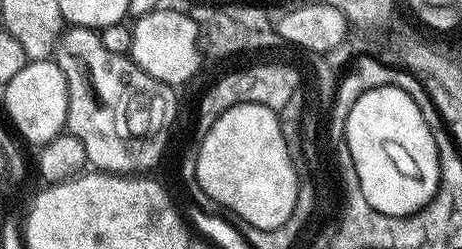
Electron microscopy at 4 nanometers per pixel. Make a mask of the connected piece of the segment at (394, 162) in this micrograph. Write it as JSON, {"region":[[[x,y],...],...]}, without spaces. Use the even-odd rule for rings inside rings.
{"region":[[[379,86],[357,96],[354,104],[346,110],[343,144],[349,148],[350,160],[366,204],[386,216],[404,218],[418,214],[440,186],[439,156],[433,127],[426,124],[414,100],[398,87]]]}

